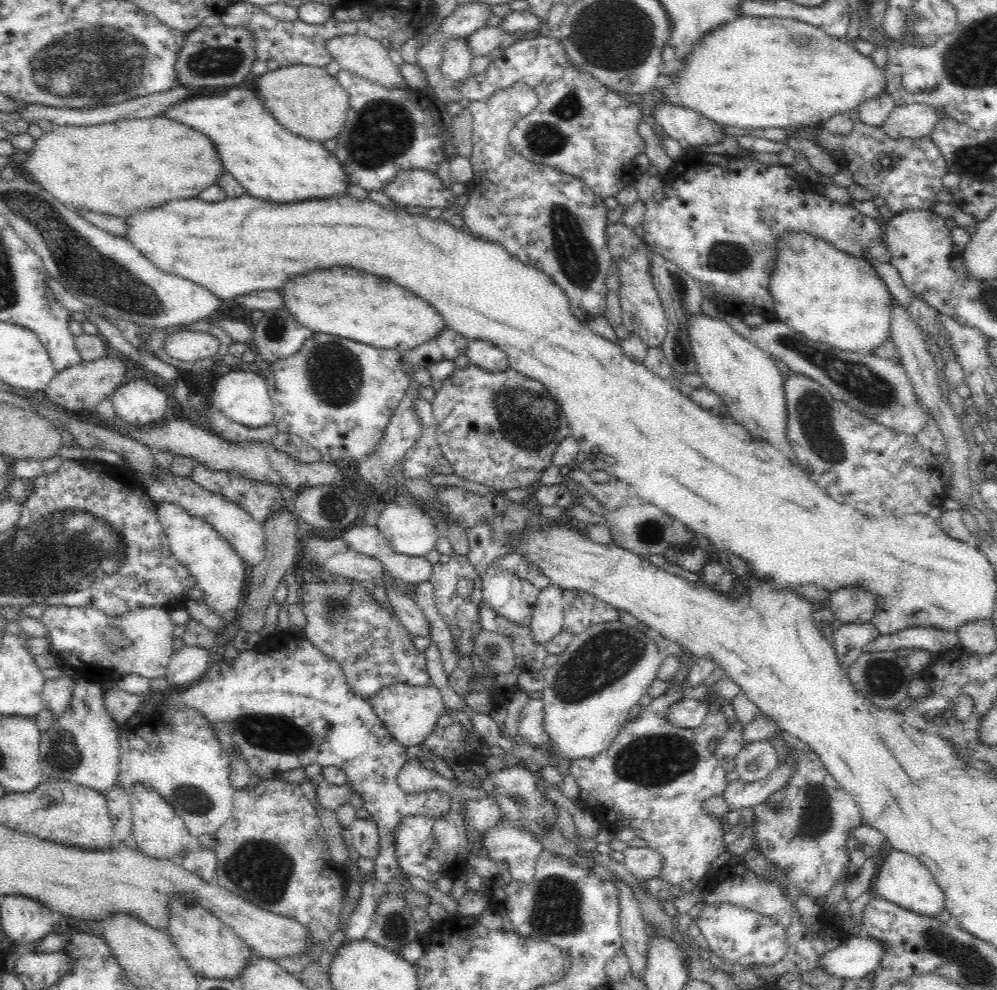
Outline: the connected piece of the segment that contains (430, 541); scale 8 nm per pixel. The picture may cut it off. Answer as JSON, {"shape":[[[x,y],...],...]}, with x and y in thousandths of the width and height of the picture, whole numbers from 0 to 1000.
{"shape":[[[400,497],[391,509],[384,509],[381,522],[378,526],[378,534],[390,547],[390,551],[399,559],[409,562],[426,562],[431,556],[435,556],[439,545],[441,530],[435,522],[423,515],[413,501],[407,497]]]}

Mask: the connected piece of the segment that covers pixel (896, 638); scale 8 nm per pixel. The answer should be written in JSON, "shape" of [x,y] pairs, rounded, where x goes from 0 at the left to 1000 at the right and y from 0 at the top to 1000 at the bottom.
{"shape":[[[911,632],[901,638],[881,641],[867,653],[868,659],[898,658],[901,655],[928,655],[935,660],[947,658],[962,649],[960,637],[938,632]]]}

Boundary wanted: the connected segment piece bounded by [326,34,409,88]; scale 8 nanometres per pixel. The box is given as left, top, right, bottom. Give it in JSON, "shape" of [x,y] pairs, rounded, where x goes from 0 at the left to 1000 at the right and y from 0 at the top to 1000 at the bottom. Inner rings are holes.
{"shape":[[[341,34],[327,40],[327,52],[345,70],[389,89],[409,89],[399,66],[389,58],[388,48],[370,36]]]}

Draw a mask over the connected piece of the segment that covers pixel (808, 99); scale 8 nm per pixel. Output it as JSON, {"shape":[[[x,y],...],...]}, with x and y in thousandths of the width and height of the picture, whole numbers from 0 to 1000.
{"shape":[[[742,15],[723,25],[716,32],[712,32],[710,36],[704,37],[701,46],[698,43],[698,46],[689,57],[686,71],[680,74],[678,79],[670,79],[669,82],[671,84],[667,82],[665,86],[661,87],[661,90],[669,96],[669,103],[698,111],[705,118],[716,122],[719,126],[764,130],[776,128],[786,131],[792,129],[820,128],[824,127],[826,122],[834,120],[836,117],[842,116],[843,114],[851,114],[853,111],[861,109],[866,103],[890,93],[890,75],[888,71],[881,69],[881,66],[875,63],[873,57],[863,54],[859,47],[855,46],[849,40],[831,36],[822,28],[810,24],[810,22],[804,22],[803,20],[796,20],[794,18]]]}

